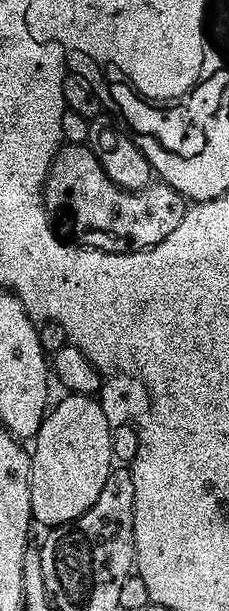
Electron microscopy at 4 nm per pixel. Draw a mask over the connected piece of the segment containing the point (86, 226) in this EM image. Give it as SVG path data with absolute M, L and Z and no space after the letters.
M65 144L61 148L44 180L43 198L49 218L69 242L103 253L150 249L174 235L186 212L184 198L166 184L153 183L136 193L118 187L102 171L102 165L87 145Z

